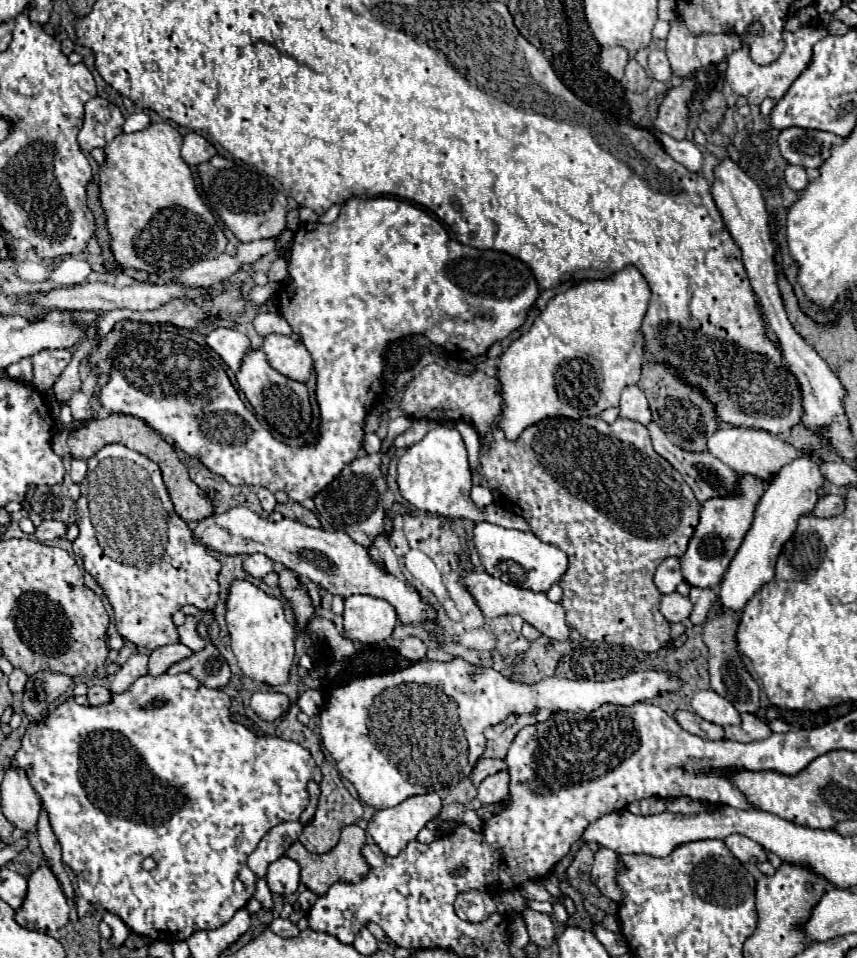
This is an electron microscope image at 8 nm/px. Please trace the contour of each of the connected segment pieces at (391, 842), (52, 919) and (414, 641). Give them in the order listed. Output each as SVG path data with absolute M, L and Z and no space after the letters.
M422 794L422 796L412 796L408 800L404 800L402 804L394 806L394 808L384 808L384 810L376 810L376 814L372 816L372 820L368 822L368 832L374 838L376 846L388 854L388 856L398 856L408 842L412 842L416 838L416 834L426 826L428 820L438 818L442 808L442 800L438 794Z
M40 866L28 878L28 894L20 910L16 910L16 922L40 932L56 932L66 926L70 906L62 894L62 886L50 866Z
M410 636L410 638L406 638L406 640L402 640L402 642L400 642L398 652L400 652L404 658L408 658L408 660L416 662L416 660L422 660L422 658L426 656L426 646L424 646L418 638Z

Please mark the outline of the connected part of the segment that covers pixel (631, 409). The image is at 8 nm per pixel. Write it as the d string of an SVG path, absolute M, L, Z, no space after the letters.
M628 386L628 388L622 390L620 416L636 420L636 422L640 422L644 426L652 420L650 408L648 408L648 400L646 400L644 392L638 386Z

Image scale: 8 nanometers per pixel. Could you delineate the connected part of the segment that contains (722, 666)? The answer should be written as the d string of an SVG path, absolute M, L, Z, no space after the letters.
M718 608L716 614L708 616L708 620L704 622L704 642L710 648L710 686L716 694L732 702L732 706L738 712L756 714L756 710L760 708L760 688L746 672L740 660L740 652L736 648L736 626L738 626L738 614Z

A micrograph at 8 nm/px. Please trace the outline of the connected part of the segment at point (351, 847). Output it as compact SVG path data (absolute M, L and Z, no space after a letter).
M350 824L342 830L342 836L340 836L340 842L326 854L312 854L308 852L300 842L294 842L286 856L296 860L300 864L300 880L318 896L322 896L324 892L328 892L328 888L334 884L334 882L360 882L366 874L368 874L368 864L366 860L362 858L360 850L366 842L366 836L364 836L364 830L358 826L358 824Z

